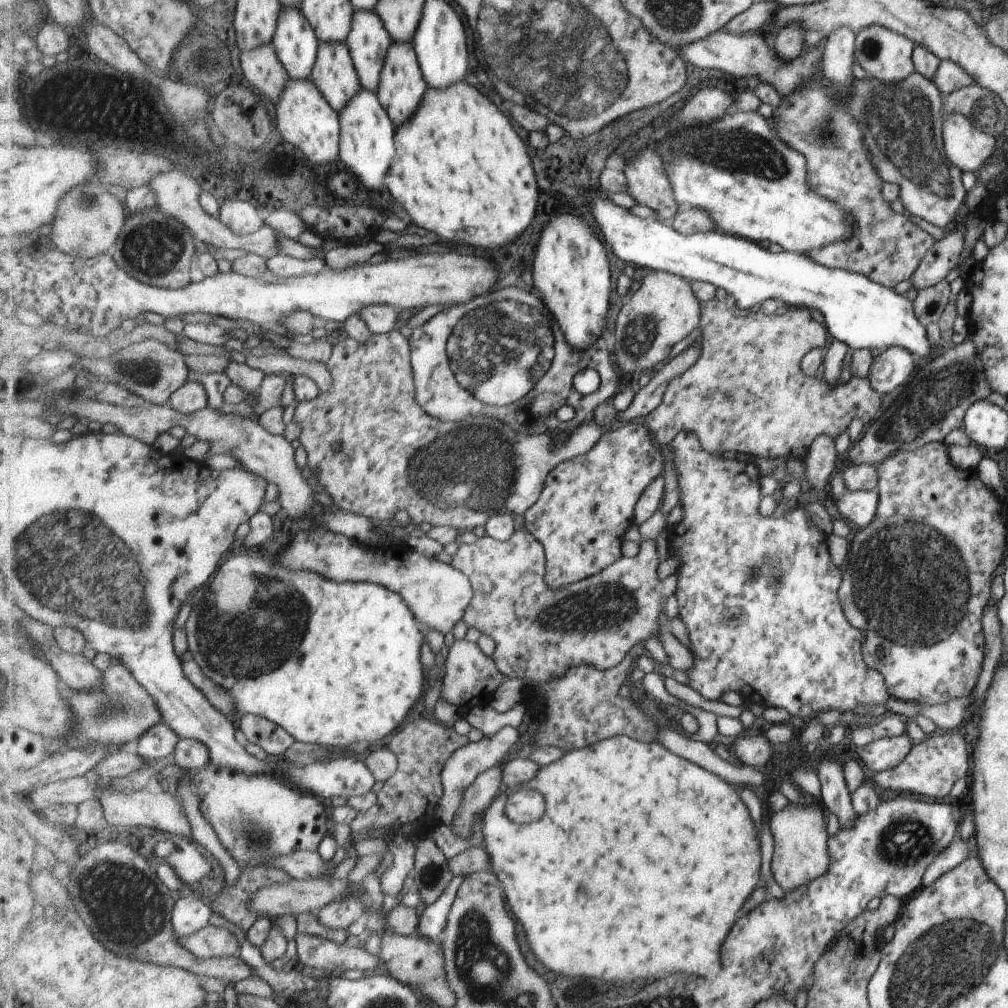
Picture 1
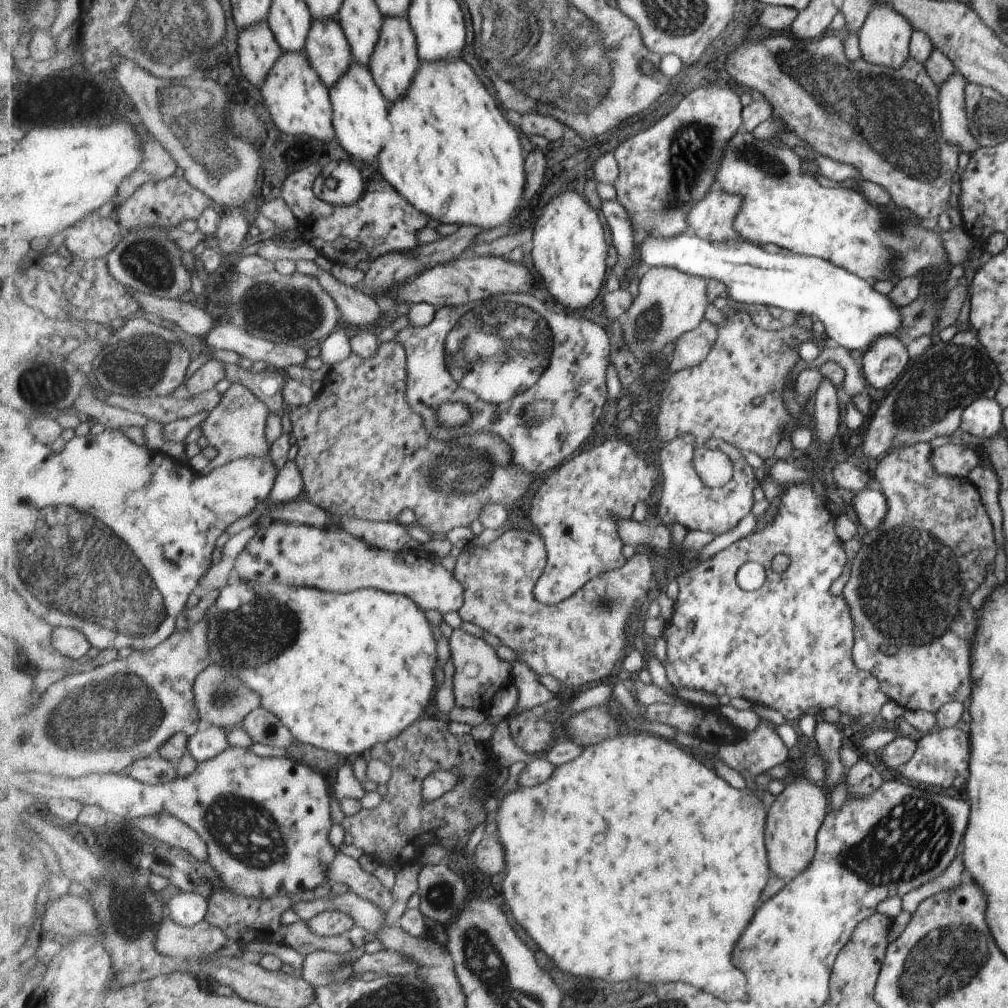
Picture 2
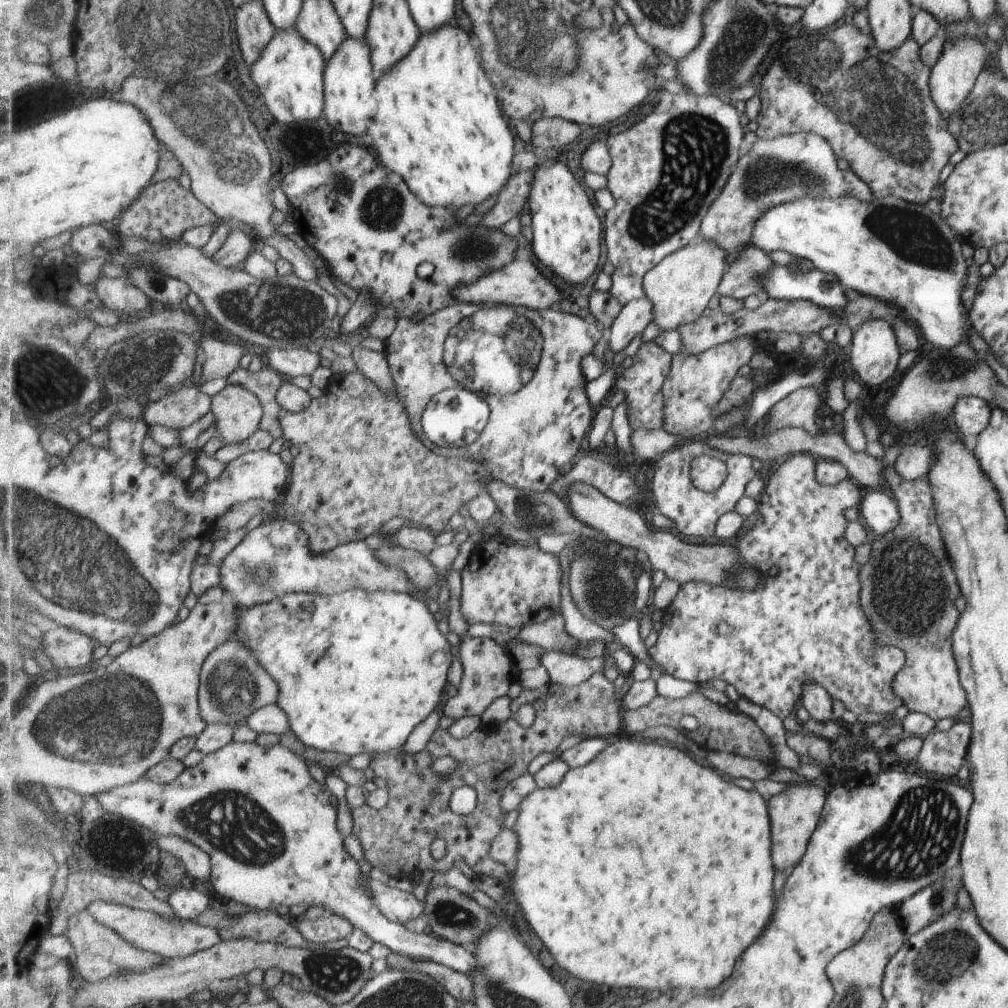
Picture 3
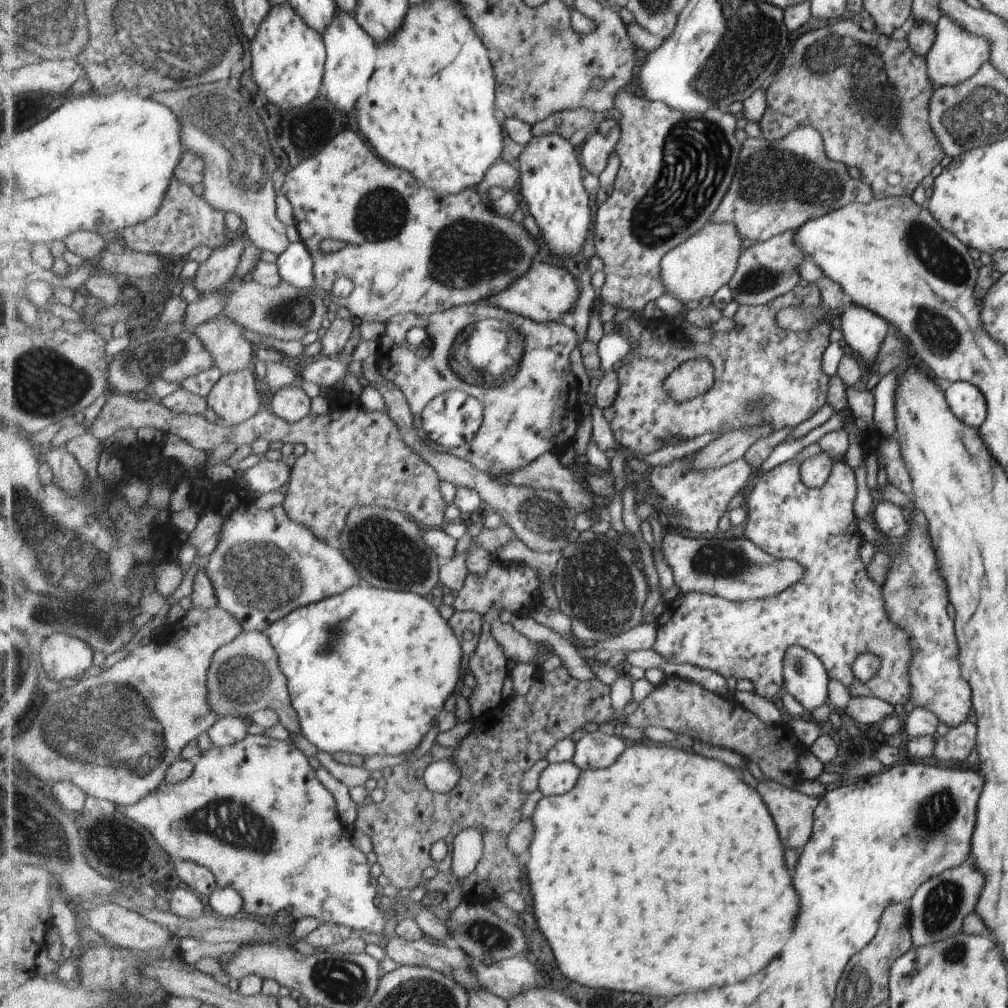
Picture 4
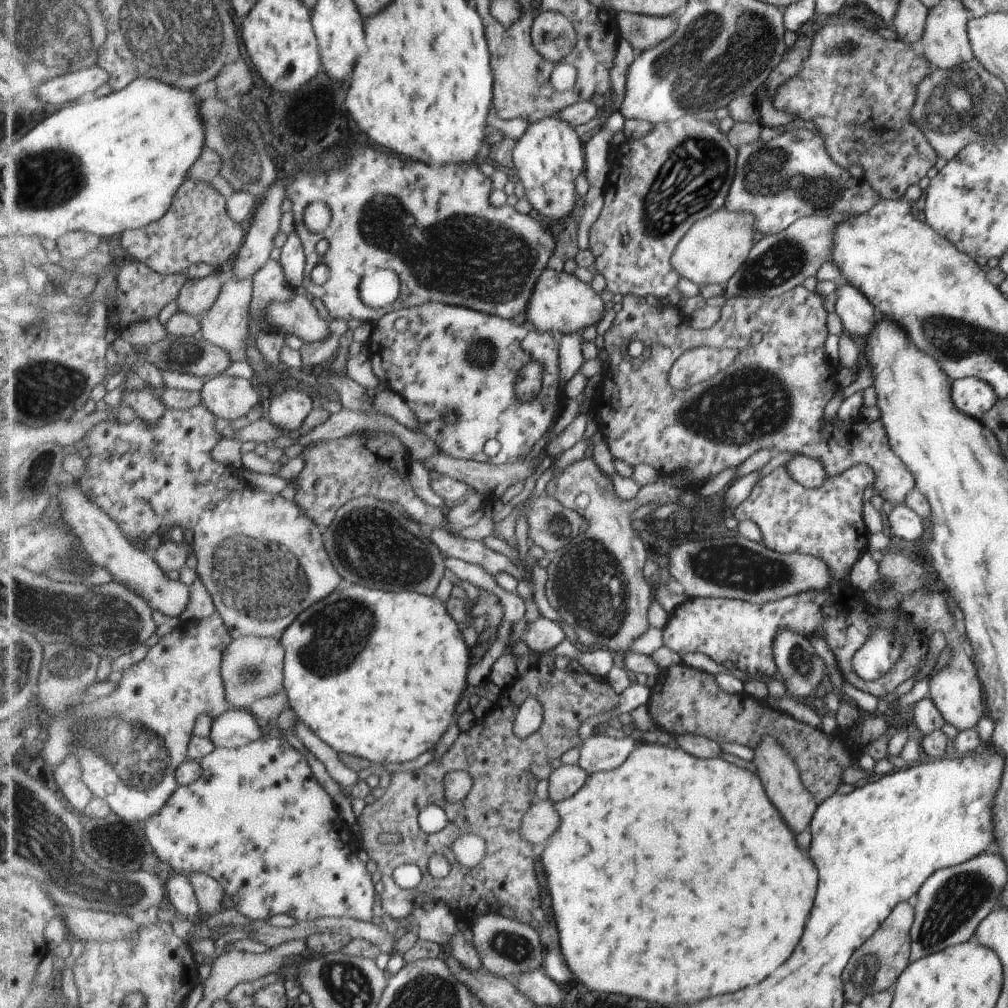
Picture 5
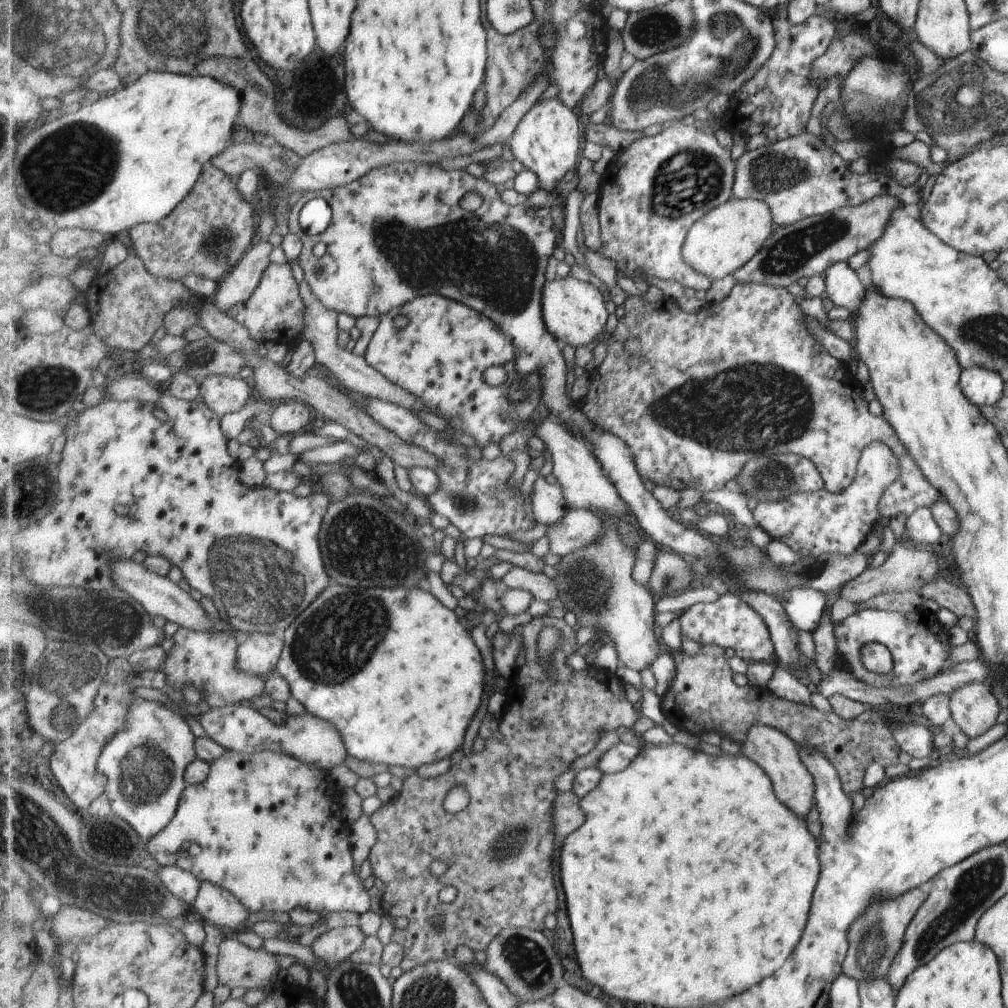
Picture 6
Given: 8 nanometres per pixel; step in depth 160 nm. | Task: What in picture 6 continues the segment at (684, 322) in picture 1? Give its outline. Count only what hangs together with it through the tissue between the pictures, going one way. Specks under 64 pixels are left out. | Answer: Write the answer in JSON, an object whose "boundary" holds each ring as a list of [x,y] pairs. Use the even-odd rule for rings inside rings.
{"boundary":[[[731,198],[713,208],[693,230],[689,230],[689,242],[685,242],[685,258],[697,274],[711,280],[719,280],[736,273],[749,258],[760,251],[774,230],[768,206],[761,200]]]}

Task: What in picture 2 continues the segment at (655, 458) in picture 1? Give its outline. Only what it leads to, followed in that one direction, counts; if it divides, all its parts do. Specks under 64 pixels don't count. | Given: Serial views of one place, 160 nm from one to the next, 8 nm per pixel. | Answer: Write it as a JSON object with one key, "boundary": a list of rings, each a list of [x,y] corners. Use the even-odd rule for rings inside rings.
{"boundary":[[[681,434],[673,441],[662,445],[660,452],[660,466],[663,474],[663,490],[659,504],[659,515],[664,524],[678,523],[687,532],[709,532],[715,537],[727,533],[735,528],[743,519],[743,514],[751,508],[751,490],[755,486],[755,478],[751,474],[749,464],[745,458],[737,452],[737,448],[727,442],[710,439],[703,442],[711,451],[723,452],[723,455],[731,462],[732,476],[721,488],[707,488],[703,486],[693,469],[693,448],[697,440],[693,434]],[[607,440],[599,446],[593,446],[573,459],[565,462],[556,472],[537,485],[529,498],[528,518],[539,530],[548,550],[548,566],[540,576],[536,587],[538,602],[557,605],[574,596],[589,580],[623,568],[627,560],[623,556],[624,543],[619,534],[619,520],[633,518],[635,506],[651,496],[657,480],[657,466],[647,464],[633,446],[617,440]],[[810,481],[786,485],[778,496],[777,502],[779,503],[777,514],[773,516],[771,524],[756,528],[755,532],[752,531],[742,536],[711,558],[701,561],[694,568],[681,569],[674,575],[674,582],[678,585],[678,594],[673,604],[673,616],[667,622],[663,637],[668,644],[666,670],[669,683],[675,689],[681,688],[683,690],[685,688],[685,690],[697,690],[697,692],[717,696],[720,701],[726,701],[730,698],[742,698],[749,701],[751,705],[765,706],[781,713],[785,721],[789,720],[789,722],[799,719],[804,714],[814,715],[817,711],[833,707],[837,708],[840,714],[849,717],[859,717],[865,714],[875,717],[879,714],[881,706],[889,699],[879,686],[879,680],[869,674],[868,671],[861,671],[853,663],[852,646],[855,644],[855,631],[853,630],[852,616],[849,614],[848,604],[842,598],[842,595],[833,594],[833,582],[837,582],[837,578],[843,572],[845,562],[847,562],[843,551],[844,544],[836,536],[835,516],[829,511],[825,502],[815,496]],[[777,554],[783,554],[789,559],[787,568],[779,573],[771,569],[771,560]],[[745,562],[759,562],[765,568],[765,582],[753,592],[745,592],[735,583],[735,574],[739,566],[742,566]]]}

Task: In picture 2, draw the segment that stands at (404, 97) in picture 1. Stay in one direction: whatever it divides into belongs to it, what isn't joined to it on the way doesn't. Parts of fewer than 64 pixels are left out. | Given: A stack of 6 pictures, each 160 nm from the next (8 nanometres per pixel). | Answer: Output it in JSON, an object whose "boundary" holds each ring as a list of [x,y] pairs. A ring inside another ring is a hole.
{"boundary":[[[384,17],[380,41],[370,60],[369,68],[389,103],[394,103],[406,95],[420,66],[417,38],[410,20],[407,17]]]}

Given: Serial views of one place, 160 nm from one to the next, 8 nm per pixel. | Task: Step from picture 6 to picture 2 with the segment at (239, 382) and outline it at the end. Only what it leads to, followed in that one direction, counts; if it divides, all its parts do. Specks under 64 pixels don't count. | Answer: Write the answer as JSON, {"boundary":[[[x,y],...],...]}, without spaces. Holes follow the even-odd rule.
{"boundary":[[[233,383],[230,390],[223,395],[221,405],[209,413],[208,418],[197,426],[209,446],[212,446],[217,452],[215,458],[198,473],[200,475],[208,474],[215,468],[220,468],[241,458],[247,458],[247,456],[253,456],[253,458],[267,456],[271,447],[271,442],[267,440],[266,436],[269,414],[267,404],[261,402],[245,384]]]}

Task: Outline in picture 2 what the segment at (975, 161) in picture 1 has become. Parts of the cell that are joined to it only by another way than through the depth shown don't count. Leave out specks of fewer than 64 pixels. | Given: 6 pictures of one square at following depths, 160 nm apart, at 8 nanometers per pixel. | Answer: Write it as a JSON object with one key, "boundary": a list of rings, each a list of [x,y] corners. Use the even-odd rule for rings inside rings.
{"boundary":[[[955,73],[947,76],[945,82],[941,82],[941,86],[937,87],[937,91],[941,138],[951,146],[961,148],[961,153],[971,156],[979,148],[979,142],[971,136],[971,132],[967,132],[964,110],[966,84],[961,74]]]}

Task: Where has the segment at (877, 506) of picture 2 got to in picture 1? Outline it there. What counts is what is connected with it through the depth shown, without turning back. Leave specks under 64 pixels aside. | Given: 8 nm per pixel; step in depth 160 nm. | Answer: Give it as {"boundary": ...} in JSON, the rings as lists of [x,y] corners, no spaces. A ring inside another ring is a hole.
{"boundary":[[[875,490],[844,491],[834,505],[841,519],[864,528],[876,517],[878,497]]]}

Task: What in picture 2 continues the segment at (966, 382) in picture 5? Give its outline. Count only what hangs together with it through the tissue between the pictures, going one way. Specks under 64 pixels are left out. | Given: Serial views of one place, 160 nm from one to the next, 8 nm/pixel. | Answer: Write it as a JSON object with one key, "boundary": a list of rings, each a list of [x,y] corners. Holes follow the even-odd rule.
{"boundary":[[[974,399],[961,408],[958,427],[965,438],[991,438],[1002,428],[1001,408],[994,399]]]}

